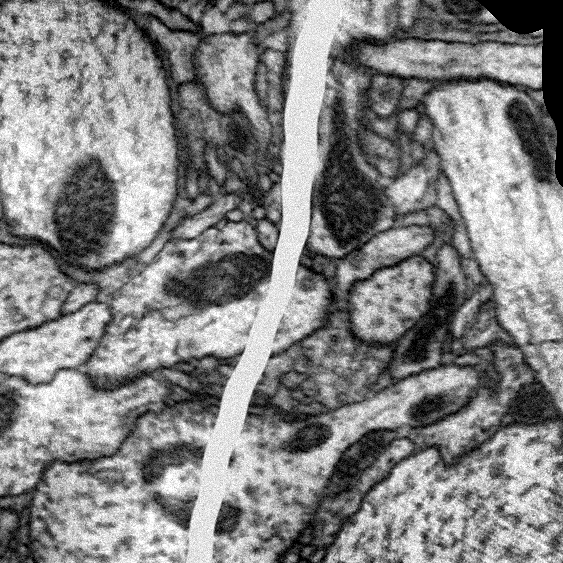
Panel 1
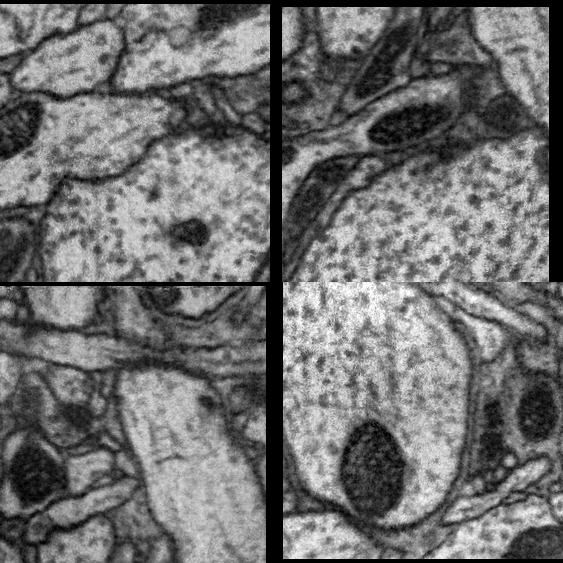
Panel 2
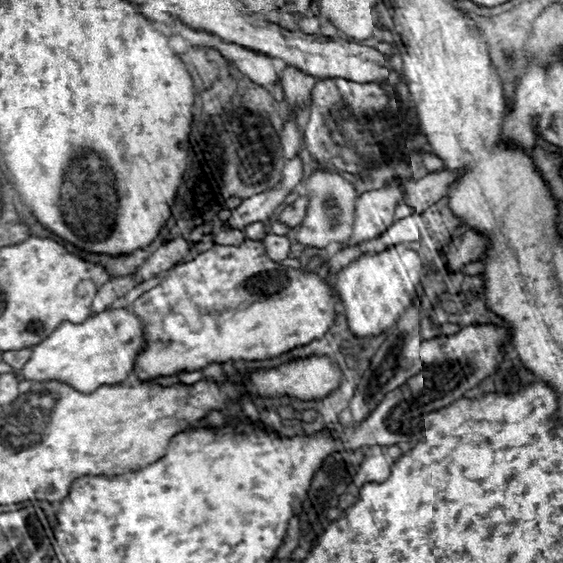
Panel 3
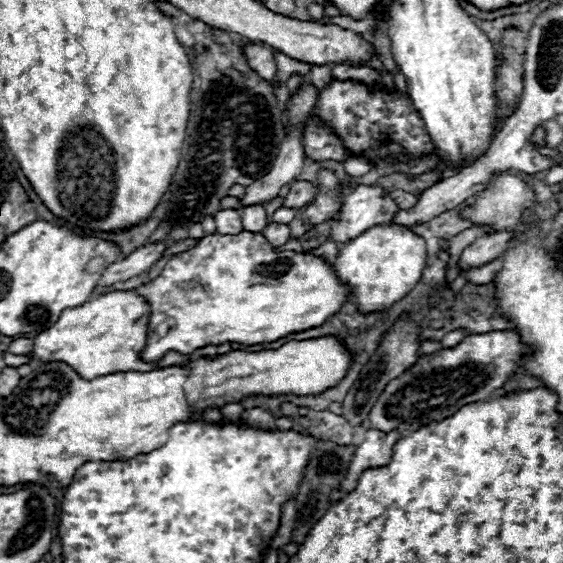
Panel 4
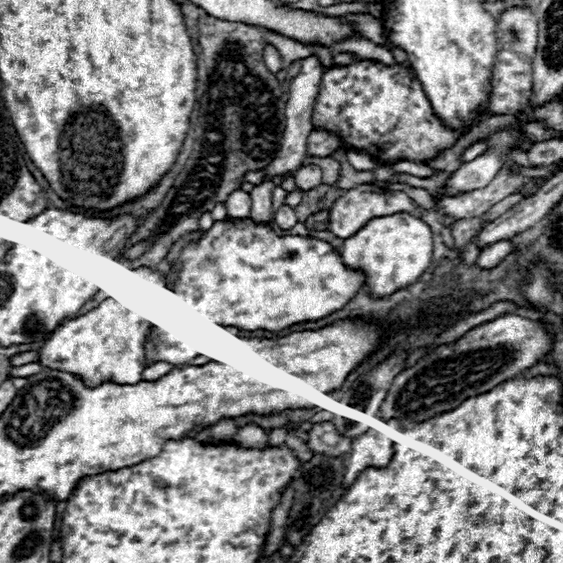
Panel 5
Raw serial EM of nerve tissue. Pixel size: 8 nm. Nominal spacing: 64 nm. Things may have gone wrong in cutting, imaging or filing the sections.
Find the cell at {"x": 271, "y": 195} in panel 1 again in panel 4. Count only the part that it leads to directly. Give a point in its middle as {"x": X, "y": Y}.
{"x": 302, "y": 193}

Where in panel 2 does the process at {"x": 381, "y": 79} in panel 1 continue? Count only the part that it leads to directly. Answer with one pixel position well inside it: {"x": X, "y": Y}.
{"x": 73, "y": 386}

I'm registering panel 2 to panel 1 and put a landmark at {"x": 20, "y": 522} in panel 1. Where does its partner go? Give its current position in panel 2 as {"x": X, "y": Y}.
{"x": 28, "y": 243}

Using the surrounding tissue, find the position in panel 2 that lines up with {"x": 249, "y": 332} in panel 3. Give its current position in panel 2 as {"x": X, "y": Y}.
{"x": 229, "y": 43}

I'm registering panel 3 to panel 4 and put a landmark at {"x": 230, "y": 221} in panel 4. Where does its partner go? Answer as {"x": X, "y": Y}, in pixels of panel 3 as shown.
{"x": 232, "y": 233}

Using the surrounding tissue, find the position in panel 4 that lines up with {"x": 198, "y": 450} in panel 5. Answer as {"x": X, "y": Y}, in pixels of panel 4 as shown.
{"x": 204, "y": 437}

